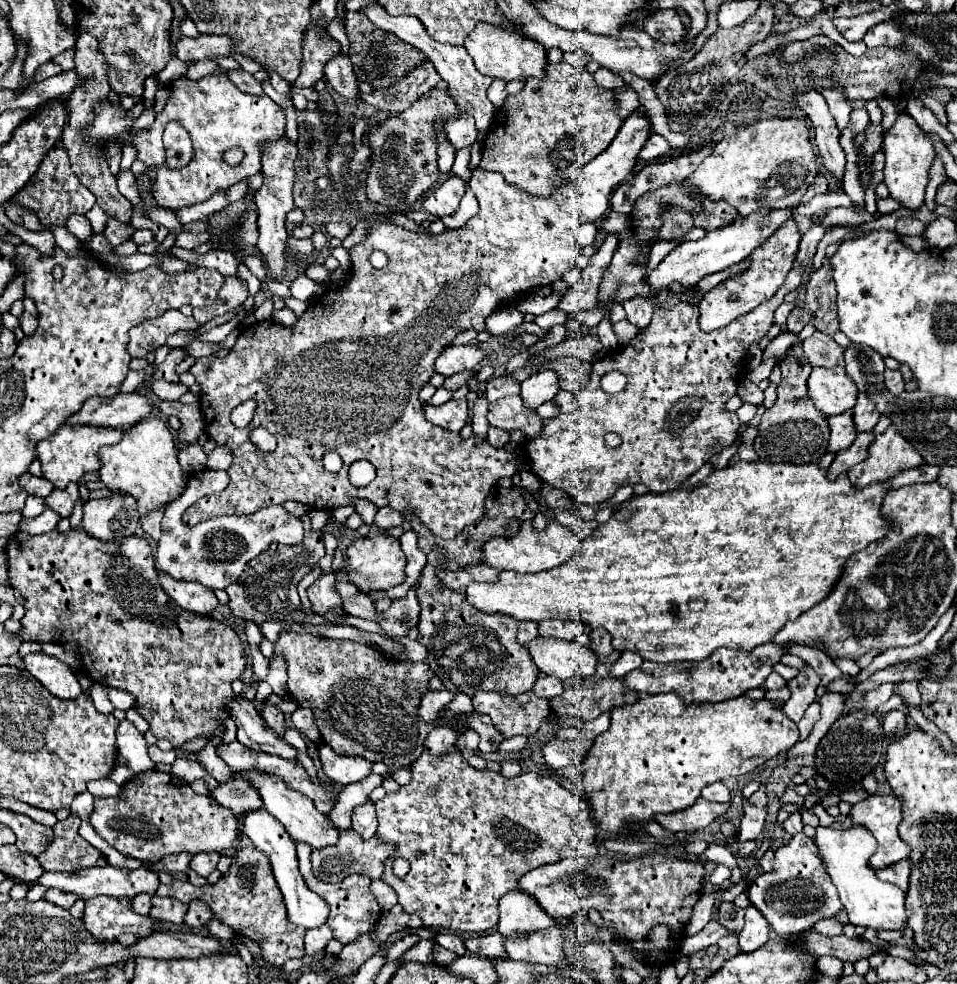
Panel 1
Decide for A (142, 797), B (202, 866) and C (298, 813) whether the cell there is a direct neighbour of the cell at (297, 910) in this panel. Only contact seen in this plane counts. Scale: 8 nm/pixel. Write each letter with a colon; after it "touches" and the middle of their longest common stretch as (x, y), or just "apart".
A: touches (240, 825)
B: apart
C: touches (280, 824)

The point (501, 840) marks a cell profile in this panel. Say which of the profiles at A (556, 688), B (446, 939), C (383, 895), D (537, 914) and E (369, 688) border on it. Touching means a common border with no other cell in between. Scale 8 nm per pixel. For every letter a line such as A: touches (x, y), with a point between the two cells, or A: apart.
A: apart
B: touches (448, 930)
C: touches (391, 887)
D: touches (499, 902)
E: touches (424, 747)

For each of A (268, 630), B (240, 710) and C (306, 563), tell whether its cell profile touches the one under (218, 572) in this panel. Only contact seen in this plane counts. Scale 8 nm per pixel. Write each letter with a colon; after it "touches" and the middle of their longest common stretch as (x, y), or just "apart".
A: apart
B: apart
C: touches (261, 552)

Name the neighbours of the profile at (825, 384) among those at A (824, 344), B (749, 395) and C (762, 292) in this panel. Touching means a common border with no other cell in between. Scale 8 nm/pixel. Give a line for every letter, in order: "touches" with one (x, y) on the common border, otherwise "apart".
A: touches (827, 367)
B: apart
C: apart

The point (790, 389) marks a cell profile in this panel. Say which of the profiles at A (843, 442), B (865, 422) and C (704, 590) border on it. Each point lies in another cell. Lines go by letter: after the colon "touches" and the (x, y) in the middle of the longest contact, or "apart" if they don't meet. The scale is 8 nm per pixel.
A: touches (829, 433)
B: apart
C: touches (787, 462)

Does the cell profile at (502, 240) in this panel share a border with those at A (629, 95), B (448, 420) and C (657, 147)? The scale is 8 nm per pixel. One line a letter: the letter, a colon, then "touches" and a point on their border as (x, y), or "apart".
A: touches (632, 112)
B: touches (435, 424)
C: touches (644, 145)

